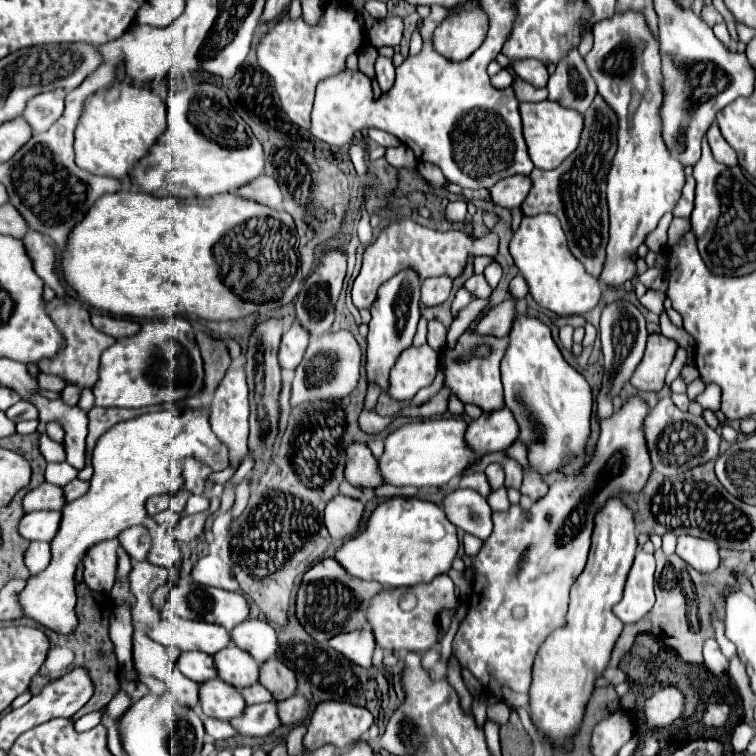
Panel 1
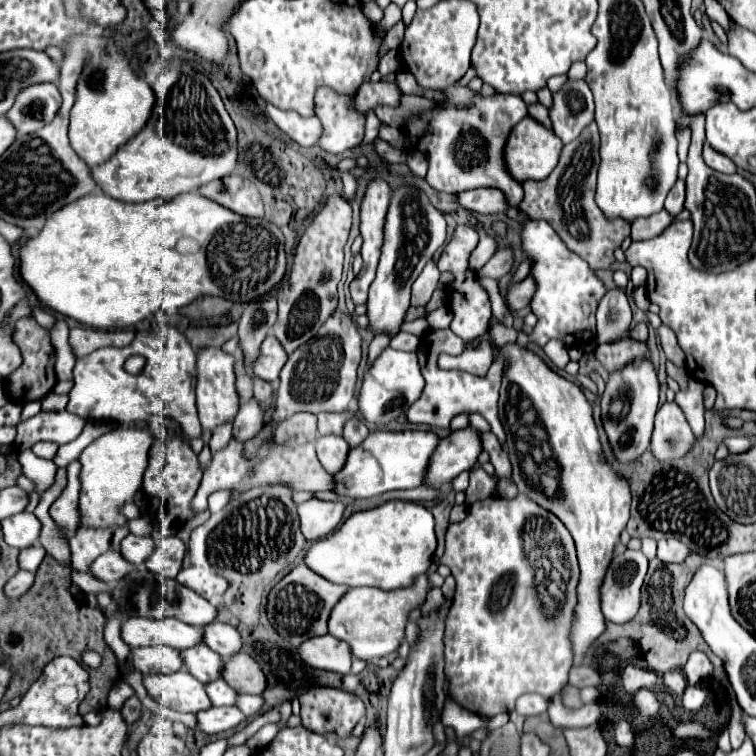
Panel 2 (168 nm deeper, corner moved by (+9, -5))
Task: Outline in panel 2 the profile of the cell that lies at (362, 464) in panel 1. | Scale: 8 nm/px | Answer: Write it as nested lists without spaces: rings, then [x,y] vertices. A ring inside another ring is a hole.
[[[322,435],[316,439],[316,455],[318,461],[322,463],[322,467],[328,473],[338,473],[338,469],[342,469],[346,455],[348,455],[348,443],[344,441],[344,437],[340,435]]]

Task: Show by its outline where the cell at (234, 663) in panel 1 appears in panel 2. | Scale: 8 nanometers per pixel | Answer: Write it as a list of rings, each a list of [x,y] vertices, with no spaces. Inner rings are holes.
[[[204,643],[194,645],[194,649],[180,651],[180,657],[182,657],[184,669],[202,683],[210,683],[222,677],[222,665],[224,665],[222,659]]]

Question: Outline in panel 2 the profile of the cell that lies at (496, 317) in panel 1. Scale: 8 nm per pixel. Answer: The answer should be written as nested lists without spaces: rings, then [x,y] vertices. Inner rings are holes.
[[[526,277],[524,281],[514,283],[514,287],[508,291],[508,307],[524,309],[530,303],[532,295],[534,295],[534,277]]]

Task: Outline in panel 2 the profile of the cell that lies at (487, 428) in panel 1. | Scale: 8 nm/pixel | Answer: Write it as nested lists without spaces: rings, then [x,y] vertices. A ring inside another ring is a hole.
[[[474,429],[452,431],[448,437],[440,439],[438,449],[434,449],[434,457],[430,457],[430,465],[426,467],[426,487],[442,489],[442,485],[450,483],[458,473],[470,471],[482,451],[478,441],[478,433]]]

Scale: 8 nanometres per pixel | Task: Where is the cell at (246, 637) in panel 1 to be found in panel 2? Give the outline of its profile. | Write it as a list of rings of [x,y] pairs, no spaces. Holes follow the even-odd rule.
[[[210,623],[210,625],[204,625],[204,635],[202,635],[202,641],[212,649],[216,651],[222,659],[228,659],[236,653],[242,651],[242,641],[240,641],[240,633],[228,625],[228,623]]]

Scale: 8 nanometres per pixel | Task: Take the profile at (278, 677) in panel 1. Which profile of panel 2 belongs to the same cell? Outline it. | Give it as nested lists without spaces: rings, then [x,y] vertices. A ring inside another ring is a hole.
[[[244,651],[224,661],[222,679],[238,693],[262,695],[262,691],[266,689],[266,677],[260,665]]]

